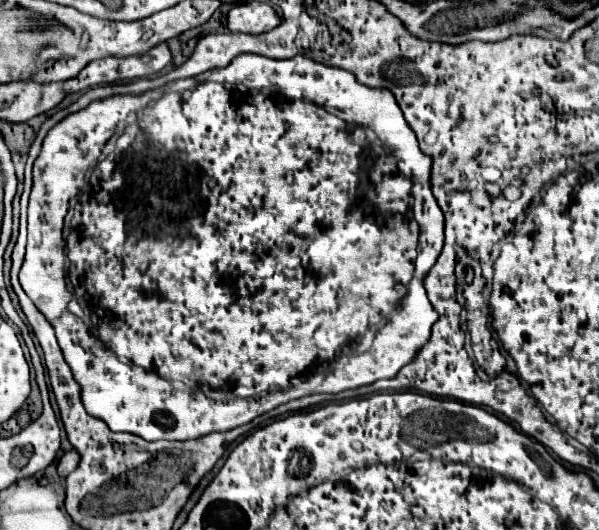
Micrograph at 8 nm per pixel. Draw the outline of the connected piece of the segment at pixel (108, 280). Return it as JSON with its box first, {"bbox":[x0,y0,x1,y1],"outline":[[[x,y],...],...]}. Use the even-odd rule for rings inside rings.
{"bbox":[20,54,444,440],"outline":[[[256,54],[236,56],[236,60],[228,64],[228,68],[216,68],[200,76],[190,76],[188,80],[174,80],[172,84],[166,84],[160,90],[150,90],[140,96],[112,96],[104,100],[94,100],[92,104],[88,104],[88,108],[68,114],[46,134],[42,152],[34,162],[34,186],[32,186],[30,204],[28,204],[27,245],[24,266],[20,270],[22,272],[20,282],[22,282],[24,292],[36,304],[36,308],[44,312],[48,322],[54,326],[64,360],[70,366],[80,386],[80,396],[82,396],[82,404],[86,412],[104,420],[112,432],[130,432],[144,440],[192,440],[192,438],[206,436],[208,432],[228,432],[232,428],[248,424],[250,420],[264,414],[266,410],[272,410],[288,400],[294,400],[292,394],[290,398],[286,398],[284,390],[294,388],[296,380],[304,382],[302,390],[306,392],[308,388],[306,382],[314,374],[314,362],[316,362],[316,392],[340,392],[346,388],[358,388],[364,384],[372,384],[382,378],[394,378],[402,366],[410,364],[418,356],[420,348],[430,340],[430,330],[434,322],[438,320],[438,312],[432,308],[426,296],[424,276],[430,272],[430,268],[434,266],[444,246],[444,214],[440,206],[436,204],[436,198],[430,190],[430,172],[432,172],[432,158],[420,152],[416,134],[412,132],[412,128],[408,128],[408,122],[404,120],[400,106],[396,104],[396,98],[392,96],[390,90],[368,88],[360,84],[356,76],[352,76],[352,72],[314,62],[306,56],[294,56],[290,60],[272,60],[272,58],[256,56]],[[339,114],[344,114],[350,122],[338,118]],[[124,120],[128,120],[128,124],[118,136],[114,152],[104,162],[98,164],[96,160],[104,144],[110,140],[114,126]],[[352,122],[364,128],[354,126]],[[366,128],[376,132],[384,148],[398,160],[400,170],[396,168],[396,160],[392,160],[392,156],[382,146],[368,140]],[[92,166],[94,166],[94,172],[86,180],[84,174]],[[404,170],[414,178],[416,208],[420,208],[420,212],[414,212],[414,220],[420,224],[420,256],[418,258],[416,258],[418,224],[412,220],[412,210],[410,210],[412,178],[404,176]],[[108,180],[120,180],[120,196],[116,196],[116,186],[100,186],[102,182],[108,182]],[[72,196],[76,196],[76,206],[74,206],[74,216],[72,216],[72,230],[66,238],[66,248],[70,248],[68,250],[68,282],[74,288],[72,294],[76,296],[86,318],[90,320],[90,328],[86,328],[86,324],[80,318],[72,316],[66,310],[66,304],[70,300],[70,288],[64,280],[66,254],[64,254],[62,226],[64,226],[64,216],[68,212],[68,202],[72,200]],[[126,214],[134,214],[134,222],[128,222]],[[112,252],[118,252],[118,280],[116,280],[116,262],[112,262]]]}

